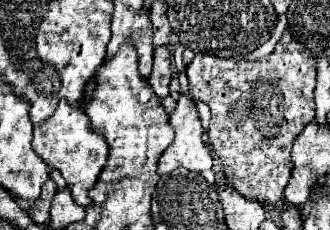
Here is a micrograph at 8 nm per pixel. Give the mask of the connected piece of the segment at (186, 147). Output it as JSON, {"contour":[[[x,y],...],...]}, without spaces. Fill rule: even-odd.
{"contour":[[[182,90],[176,108],[170,114],[170,126],[176,130],[176,138],[160,156],[158,174],[168,174],[180,166],[194,172],[204,172],[212,168],[212,154],[202,140],[198,110]]]}

